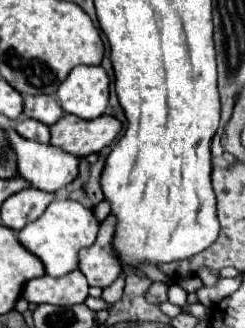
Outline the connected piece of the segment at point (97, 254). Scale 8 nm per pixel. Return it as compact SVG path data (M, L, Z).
M109 214L101 222L99 236L93 246L83 248L79 254L79 270L87 276L89 286L107 288L121 276L121 264L113 256L113 232L115 232L115 214Z

